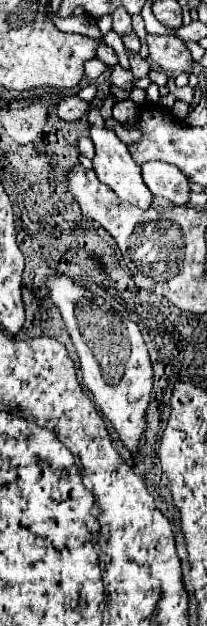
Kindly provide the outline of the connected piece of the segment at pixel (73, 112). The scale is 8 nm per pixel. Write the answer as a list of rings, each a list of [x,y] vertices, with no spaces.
[[[72,95],[58,103],[58,117],[64,121],[76,121],[86,113],[86,109],[88,109],[88,103],[78,99],[76,95]]]

